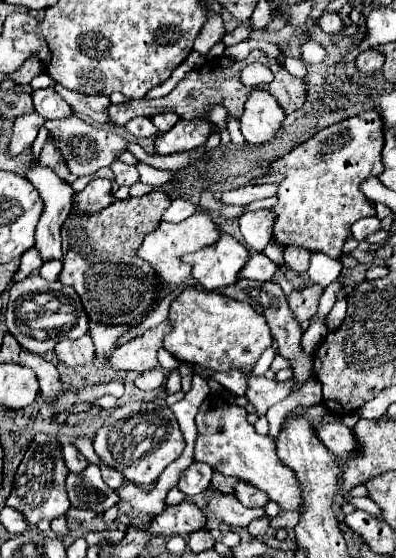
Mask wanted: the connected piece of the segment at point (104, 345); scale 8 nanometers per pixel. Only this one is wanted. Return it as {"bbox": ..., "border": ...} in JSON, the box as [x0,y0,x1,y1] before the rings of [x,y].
{"bbox":[89,323,135,363],"border":[[[91,323],[89,325],[89,337],[93,339],[95,343],[95,355],[101,363],[107,363],[107,359],[111,359],[115,347],[117,345],[117,339],[123,337],[125,333],[133,331],[135,327],[105,327],[101,323]]]}

